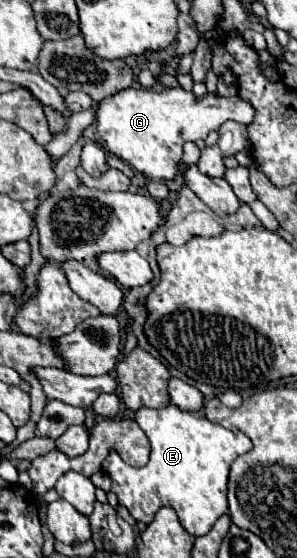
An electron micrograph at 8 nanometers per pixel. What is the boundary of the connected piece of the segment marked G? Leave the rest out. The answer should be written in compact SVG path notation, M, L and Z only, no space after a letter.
M130 87L96 103L96 117L90 127L82 131L82 137L100 143L108 153L120 157L144 177L168 181L182 171L180 157L186 141L206 139L206 135L210 131L218 131L224 121L248 125L252 119L252 105L236 95L204 95L202 101L196 101L192 91L184 91L180 87L164 91Z

